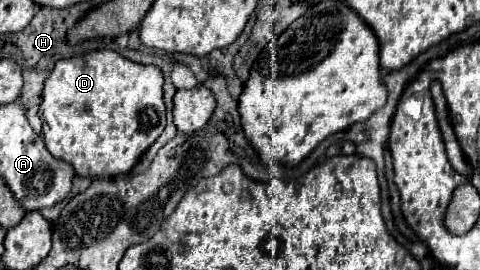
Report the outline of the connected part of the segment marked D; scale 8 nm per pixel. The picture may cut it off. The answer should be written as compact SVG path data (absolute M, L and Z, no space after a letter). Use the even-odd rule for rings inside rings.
M111 49L59 59L45 81L41 99L43 139L49 153L71 163L81 177L129 173L165 129L161 69L133 63Z

